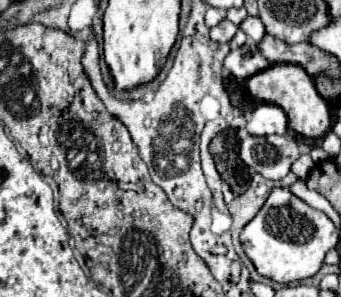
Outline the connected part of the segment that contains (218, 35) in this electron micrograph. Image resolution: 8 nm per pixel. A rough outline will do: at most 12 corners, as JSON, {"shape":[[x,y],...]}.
{"shape":[[221,21],[211,29],[211,41],[229,43],[237,25]]}

